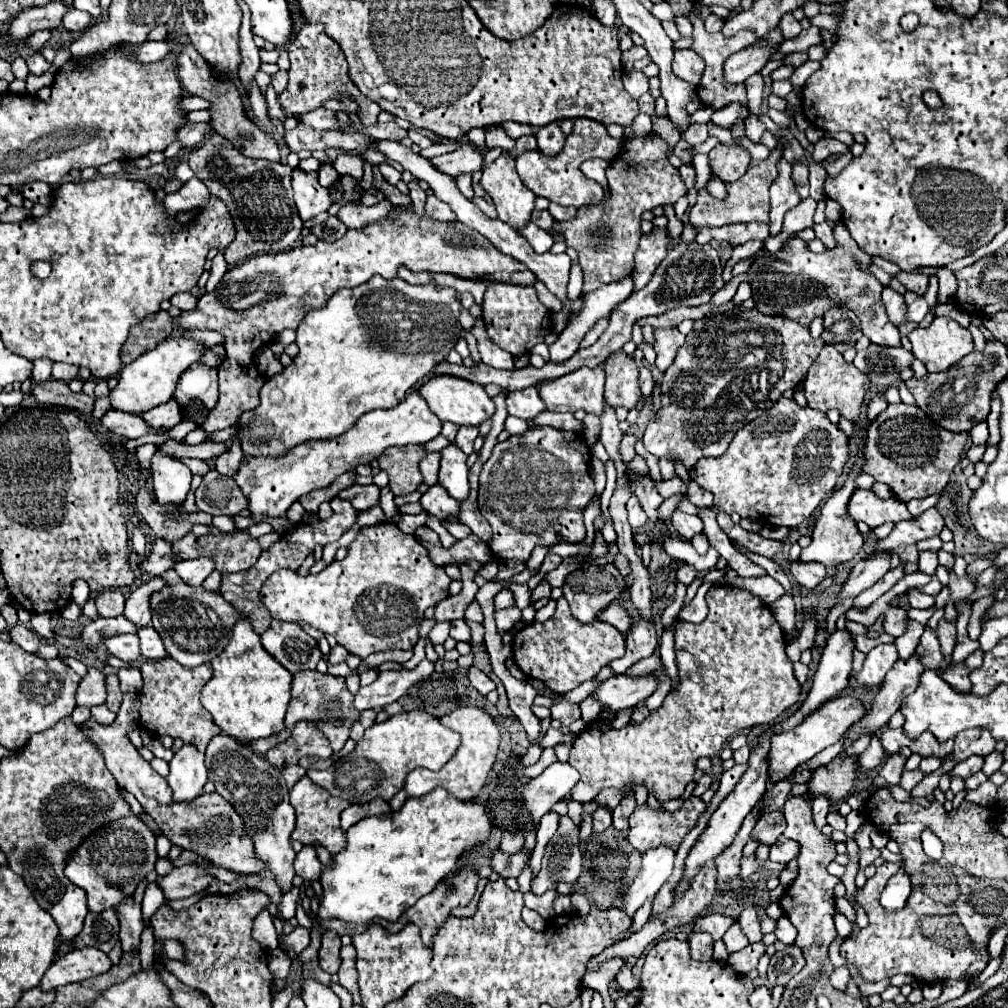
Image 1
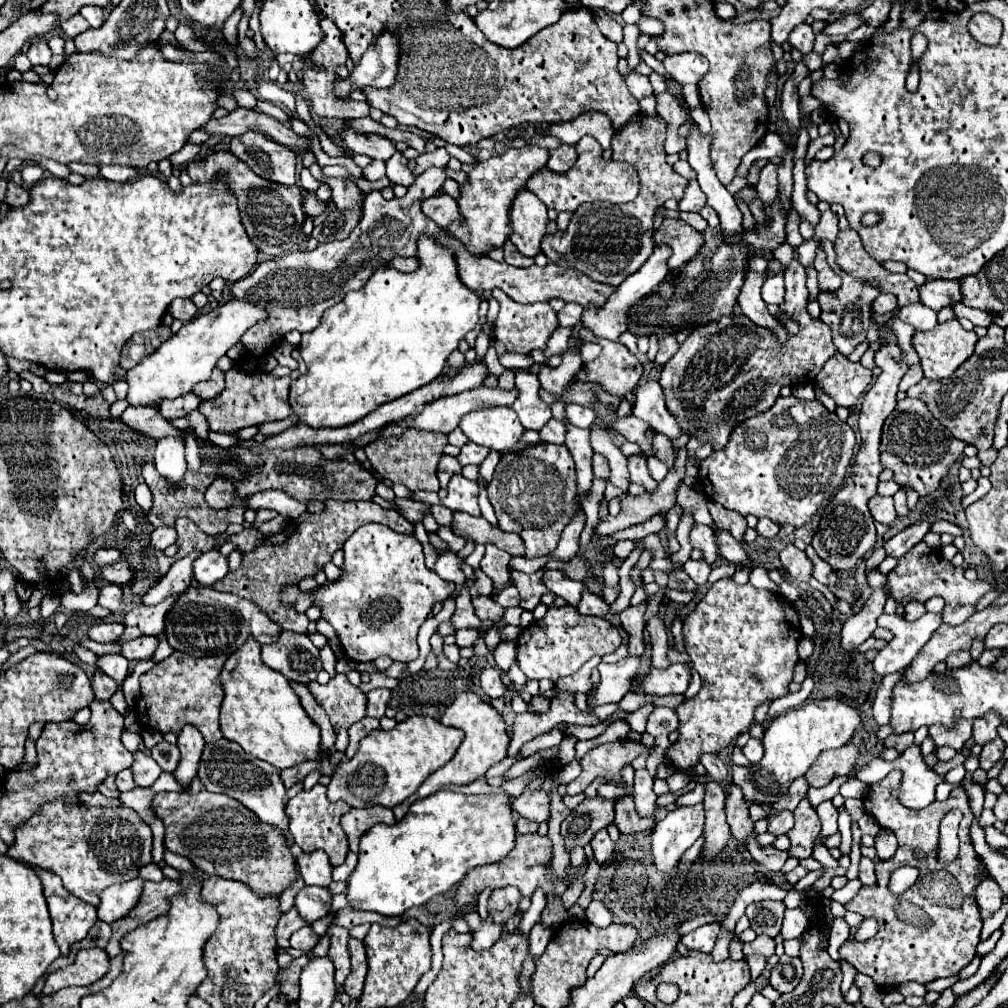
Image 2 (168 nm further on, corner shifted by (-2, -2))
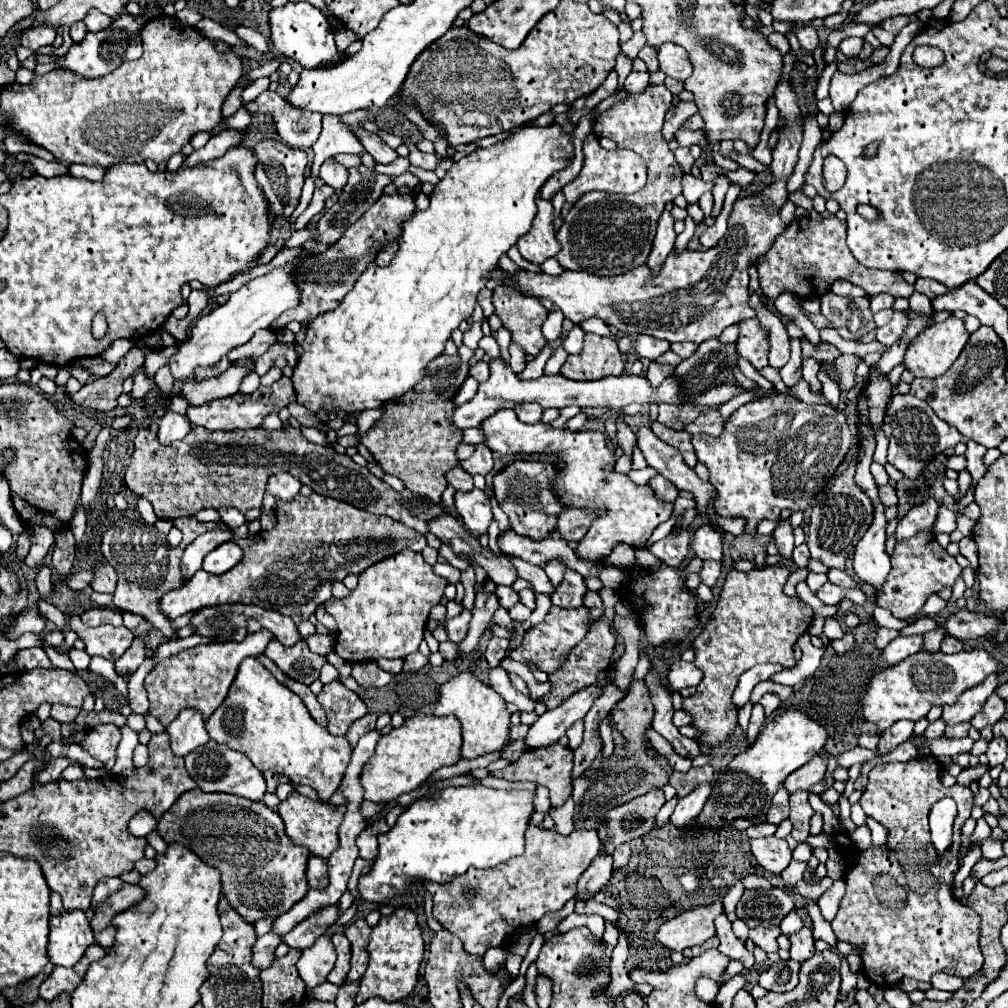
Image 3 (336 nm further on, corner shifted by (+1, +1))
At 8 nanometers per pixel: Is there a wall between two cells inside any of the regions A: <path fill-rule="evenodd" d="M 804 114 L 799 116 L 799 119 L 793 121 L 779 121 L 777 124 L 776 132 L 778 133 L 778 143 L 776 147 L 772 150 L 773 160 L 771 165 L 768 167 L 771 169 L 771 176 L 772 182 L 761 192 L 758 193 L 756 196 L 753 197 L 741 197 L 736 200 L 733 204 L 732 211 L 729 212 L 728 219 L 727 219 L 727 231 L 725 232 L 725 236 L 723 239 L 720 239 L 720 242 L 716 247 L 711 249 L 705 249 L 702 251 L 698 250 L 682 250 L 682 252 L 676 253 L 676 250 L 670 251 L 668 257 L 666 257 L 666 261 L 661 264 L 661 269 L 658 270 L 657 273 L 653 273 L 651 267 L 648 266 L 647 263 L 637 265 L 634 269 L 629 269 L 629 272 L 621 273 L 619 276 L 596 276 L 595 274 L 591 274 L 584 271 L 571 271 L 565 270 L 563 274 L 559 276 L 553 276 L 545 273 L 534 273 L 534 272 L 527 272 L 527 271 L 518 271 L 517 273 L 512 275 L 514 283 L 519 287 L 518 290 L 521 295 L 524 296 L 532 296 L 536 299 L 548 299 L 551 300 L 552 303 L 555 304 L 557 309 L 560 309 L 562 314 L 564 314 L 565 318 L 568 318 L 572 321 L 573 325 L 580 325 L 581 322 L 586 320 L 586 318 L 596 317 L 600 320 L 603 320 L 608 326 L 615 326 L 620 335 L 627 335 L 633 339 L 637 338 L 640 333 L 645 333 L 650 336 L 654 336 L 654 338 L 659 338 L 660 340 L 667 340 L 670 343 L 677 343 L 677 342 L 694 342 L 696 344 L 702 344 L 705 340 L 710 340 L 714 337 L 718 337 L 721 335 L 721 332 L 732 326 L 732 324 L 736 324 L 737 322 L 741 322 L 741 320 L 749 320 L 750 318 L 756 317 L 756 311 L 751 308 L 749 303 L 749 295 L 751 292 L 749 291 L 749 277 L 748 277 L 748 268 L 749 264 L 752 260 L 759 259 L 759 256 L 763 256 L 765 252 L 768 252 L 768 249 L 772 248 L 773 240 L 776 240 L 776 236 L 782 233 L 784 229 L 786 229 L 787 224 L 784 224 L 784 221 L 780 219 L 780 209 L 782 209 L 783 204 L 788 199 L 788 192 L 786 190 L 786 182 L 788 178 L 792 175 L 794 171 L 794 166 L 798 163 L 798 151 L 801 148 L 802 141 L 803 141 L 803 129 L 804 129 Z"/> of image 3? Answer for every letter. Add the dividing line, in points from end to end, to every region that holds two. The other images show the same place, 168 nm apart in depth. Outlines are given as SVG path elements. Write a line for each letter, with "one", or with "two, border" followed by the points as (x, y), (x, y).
A: one

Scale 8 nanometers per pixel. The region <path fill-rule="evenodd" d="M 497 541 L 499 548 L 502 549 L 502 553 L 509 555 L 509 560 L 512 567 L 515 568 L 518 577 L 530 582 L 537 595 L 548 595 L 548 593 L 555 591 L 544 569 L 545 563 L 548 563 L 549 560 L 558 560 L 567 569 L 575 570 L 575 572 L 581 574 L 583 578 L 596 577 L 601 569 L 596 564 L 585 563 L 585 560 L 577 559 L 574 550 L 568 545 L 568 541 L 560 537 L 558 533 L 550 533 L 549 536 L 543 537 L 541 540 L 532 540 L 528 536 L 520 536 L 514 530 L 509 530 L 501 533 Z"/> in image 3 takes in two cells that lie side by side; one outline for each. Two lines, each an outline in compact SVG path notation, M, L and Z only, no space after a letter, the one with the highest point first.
M509 530L501 533L497 541L503 554L517 556L537 566L544 566L549 560L558 560L567 569L581 574L583 578L596 577L601 569L596 564L585 563L585 560L577 559L568 541L560 537L558 533L550 533L541 540L532 540L528 536L520 536L514 530Z
M509 555L509 560L512 567L515 568L518 577L530 582L537 595L548 595L548 593L555 591L544 566L531 564L531 562L521 560L519 557L512 555Z

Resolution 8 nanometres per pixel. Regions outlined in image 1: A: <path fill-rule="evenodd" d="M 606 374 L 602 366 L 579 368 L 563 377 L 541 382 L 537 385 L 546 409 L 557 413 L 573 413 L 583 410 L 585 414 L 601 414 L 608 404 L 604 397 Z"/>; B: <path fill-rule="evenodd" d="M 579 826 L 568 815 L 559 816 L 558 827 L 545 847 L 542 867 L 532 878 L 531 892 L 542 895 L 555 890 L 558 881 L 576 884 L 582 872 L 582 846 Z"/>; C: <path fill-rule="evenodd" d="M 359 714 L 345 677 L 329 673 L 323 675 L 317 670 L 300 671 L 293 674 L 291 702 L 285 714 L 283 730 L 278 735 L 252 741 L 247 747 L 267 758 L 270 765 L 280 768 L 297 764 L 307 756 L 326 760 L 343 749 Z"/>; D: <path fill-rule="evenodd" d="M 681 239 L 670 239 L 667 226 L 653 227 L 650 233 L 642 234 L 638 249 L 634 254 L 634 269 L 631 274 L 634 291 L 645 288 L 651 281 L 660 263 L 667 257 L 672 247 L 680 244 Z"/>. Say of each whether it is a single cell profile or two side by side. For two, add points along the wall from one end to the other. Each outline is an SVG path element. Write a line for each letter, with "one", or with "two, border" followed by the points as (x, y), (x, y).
A: one
B: one
C: two, border (334, 751), (324, 734), (313, 723), (302, 719), (286, 738), (275, 744), (264, 756)
D: one

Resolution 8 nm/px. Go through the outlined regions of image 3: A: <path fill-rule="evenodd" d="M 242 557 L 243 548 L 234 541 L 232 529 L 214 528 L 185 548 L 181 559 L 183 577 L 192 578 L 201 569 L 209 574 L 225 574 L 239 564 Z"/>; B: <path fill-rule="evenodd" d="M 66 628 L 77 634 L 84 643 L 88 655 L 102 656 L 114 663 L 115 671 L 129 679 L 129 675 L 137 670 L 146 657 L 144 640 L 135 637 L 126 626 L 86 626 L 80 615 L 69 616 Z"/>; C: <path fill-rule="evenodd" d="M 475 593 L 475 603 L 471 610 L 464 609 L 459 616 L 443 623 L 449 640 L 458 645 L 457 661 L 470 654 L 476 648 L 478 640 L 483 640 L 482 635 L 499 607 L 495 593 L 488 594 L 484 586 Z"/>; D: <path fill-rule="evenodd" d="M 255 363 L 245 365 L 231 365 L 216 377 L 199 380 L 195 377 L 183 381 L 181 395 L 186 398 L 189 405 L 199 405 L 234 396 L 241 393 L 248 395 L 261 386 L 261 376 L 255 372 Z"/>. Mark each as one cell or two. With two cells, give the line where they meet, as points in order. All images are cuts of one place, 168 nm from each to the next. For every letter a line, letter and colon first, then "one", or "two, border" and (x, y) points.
A: two, border (233, 540), (224, 541), (212, 549), (203, 558), (203, 568)
B: two, border (135, 637), (123, 654), (113, 662)
C: two, border (471, 610), (467, 631), (457, 644)
D: two, border (249, 365), (251, 368), (250, 373), (240, 383), (239, 392)

